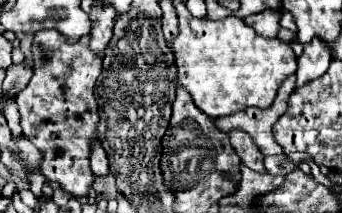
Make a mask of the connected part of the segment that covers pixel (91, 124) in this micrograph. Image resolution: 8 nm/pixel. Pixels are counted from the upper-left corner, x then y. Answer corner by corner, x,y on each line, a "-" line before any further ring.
42,30
36,34
32,42
34,54
34,76
28,86
16,96
22,134
44,154
42,174
46,180
58,182
60,188
70,192
72,196
86,196
88,186
94,182
94,174
90,170
90,140
96,140
96,124
98,124
98,106
94,98
94,82
102,72
102,60
96,58
88,50
88,38
80,38
74,44
64,42
56,30

